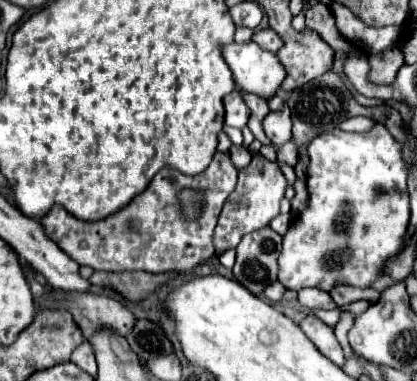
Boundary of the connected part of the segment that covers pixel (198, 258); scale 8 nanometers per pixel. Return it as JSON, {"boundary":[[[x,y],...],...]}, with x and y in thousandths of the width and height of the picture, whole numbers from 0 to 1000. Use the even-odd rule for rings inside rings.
{"boundary":[[[518,399],[508,430],[494,441],[494,451],[475,457],[475,462],[446,462],[436,451],[417,451],[408,441],[388,441],[388,451],[379,451],[379,462],[365,467],[360,488],[350,493],[350,504],[331,509],[307,546],[293,546],[293,556],[278,556],[273,567],[259,567],[254,577],[235,577],[235,588],[206,588],[192,577],[177,577],[177,567],[168,567],[163,556],[149,556],[149,546],[125,546],[120,567],[110,567],[101,583],[106,593],[120,588],[120,625],[187,693],[197,698],[216,698],[221,709],[254,709],[254,714],[293,714],[293,709],[350,709],[365,719],[384,719],[384,714],[403,714],[403,709],[451,709],[465,703],[470,693],[499,682],[513,667],[513,646],[508,646],[508,609],[523,577],[523,562],[537,546],[542,520],[556,509],[556,499],[566,493],[566,462],[571,446],[561,441],[556,420],[552,420],[552,399]],[[432,493],[480,493],[489,499],[489,562],[480,567],[480,577],[470,583],[436,583],[436,577],[417,577],[417,520],[422,504]]]}

